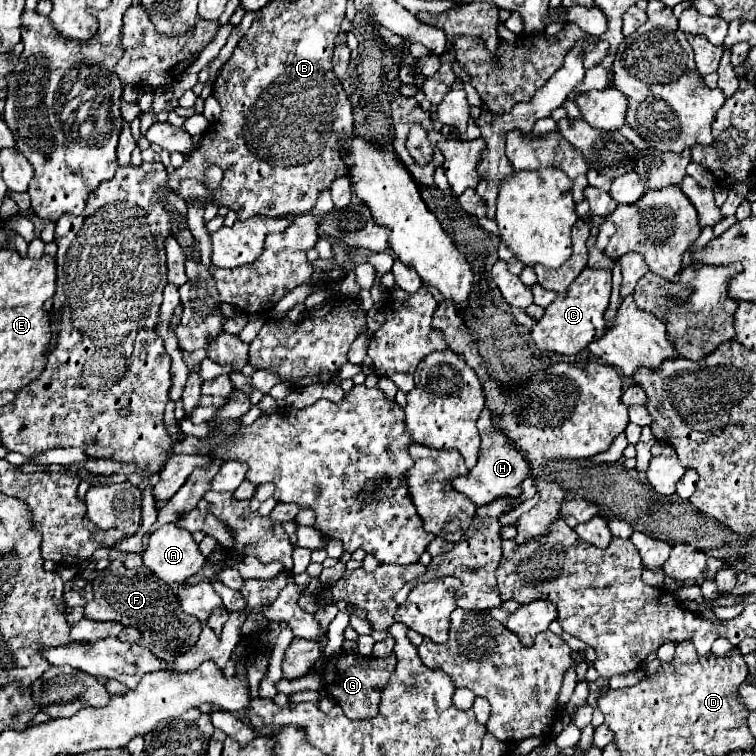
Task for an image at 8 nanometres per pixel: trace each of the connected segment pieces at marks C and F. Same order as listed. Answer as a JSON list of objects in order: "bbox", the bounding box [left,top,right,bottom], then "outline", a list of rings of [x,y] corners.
[{"bbox":[530,267,612,355],"outline":[[[586,267],[578,279],[568,287],[566,293],[560,293],[550,307],[546,307],[544,317],[532,327],[530,335],[536,341],[536,347],[542,351],[554,351],[562,355],[576,355],[590,341],[604,335],[604,311],[608,309],[612,287],[610,269],[592,269]]]},{"bbox":[84,557,202,663],"outline":[[[124,557],[112,561],[106,575],[96,577],[96,597],[84,605],[84,617],[136,627],[142,633],[138,643],[166,663],[172,663],[178,655],[184,655],[196,645],[202,631],[202,623],[194,615],[182,611],[176,593],[168,583],[162,583],[156,575],[140,575],[136,569],[124,567]]]}]

